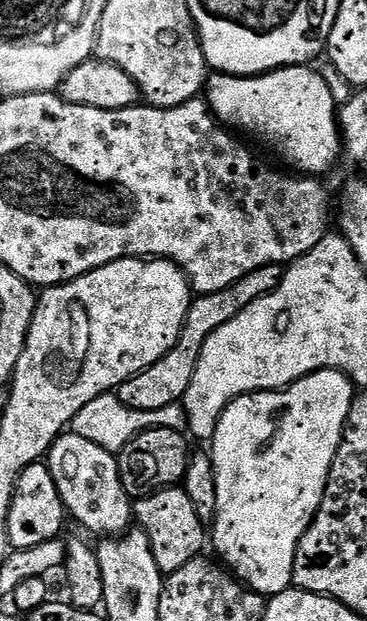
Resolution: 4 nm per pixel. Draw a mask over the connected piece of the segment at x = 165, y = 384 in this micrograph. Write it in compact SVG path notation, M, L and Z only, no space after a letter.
M283 265L263 266L242 276L242 280L238 280L218 292L193 297L192 306L188 309L188 315L180 333L180 339L176 341L174 348L170 348L170 352L166 352L166 356L162 356L162 360L158 360L150 368L146 368L141 374L134 375L118 387L122 404L135 410L157 410L177 405L183 399L186 388L190 388L190 380L194 380L194 368L198 368L198 356L202 352L202 344L214 332L218 332L218 328L222 328L222 324L226 324L226 320L234 320L234 316L238 316L238 312L242 312L242 308L246 308L250 304L254 304L254 300L274 292L274 288L278 288L278 284L282 280L284 271Z

